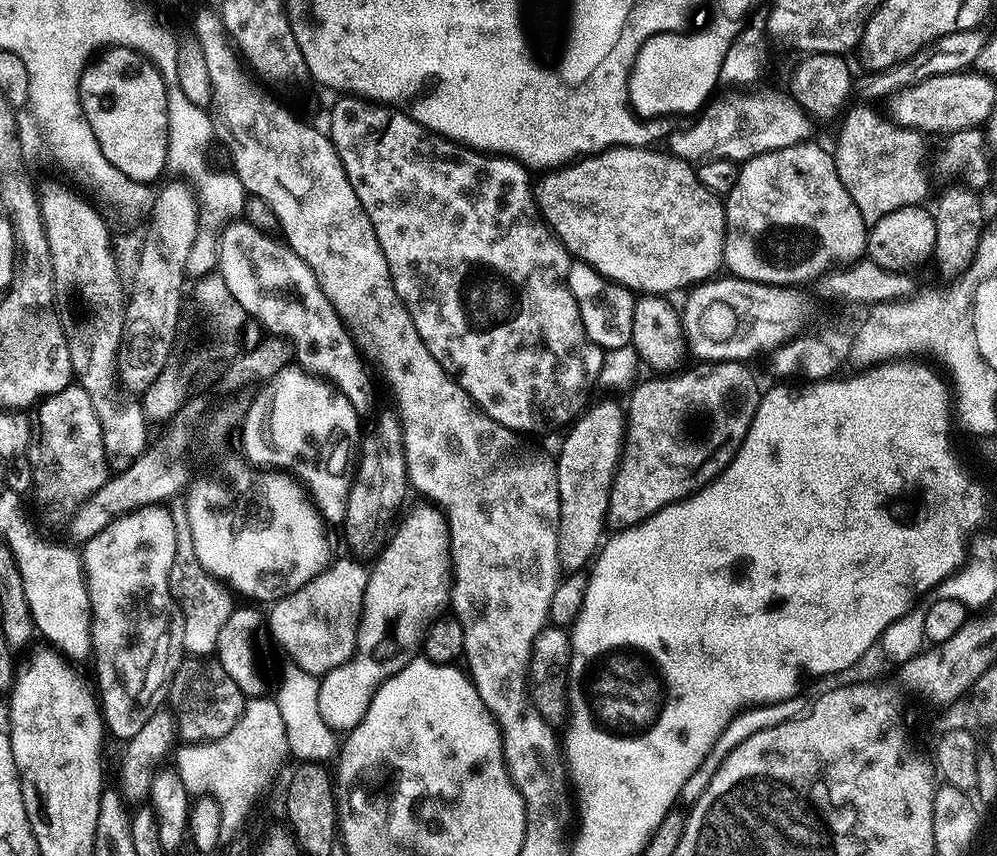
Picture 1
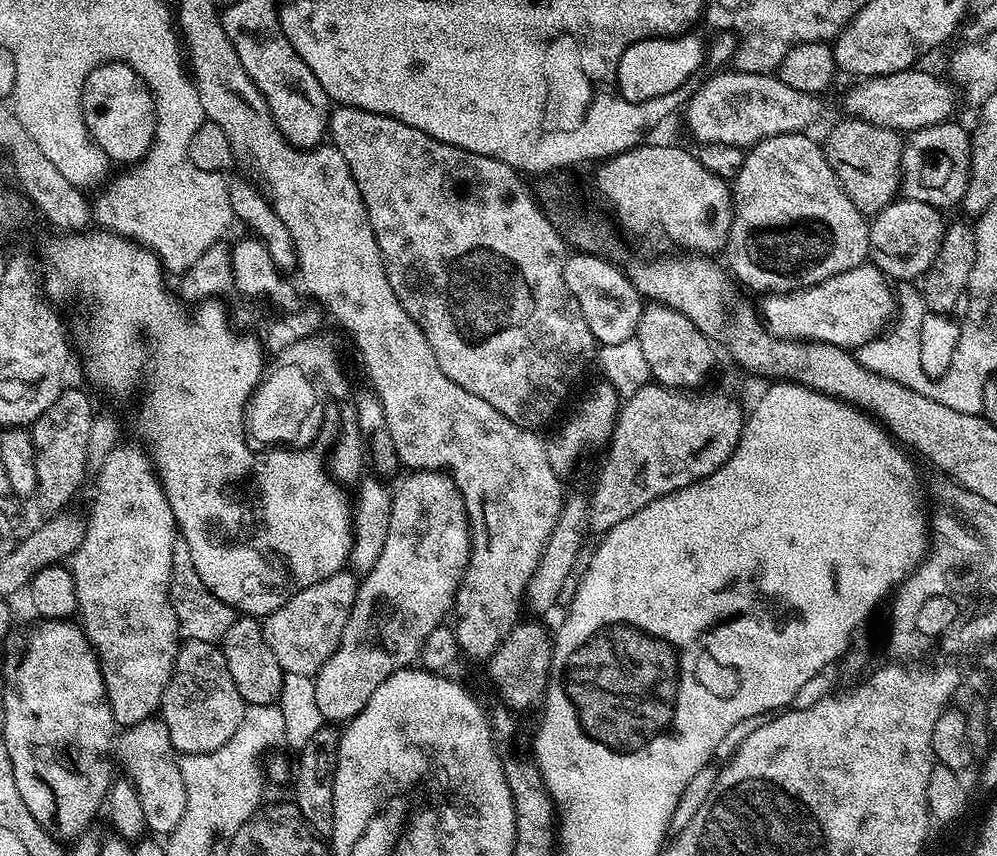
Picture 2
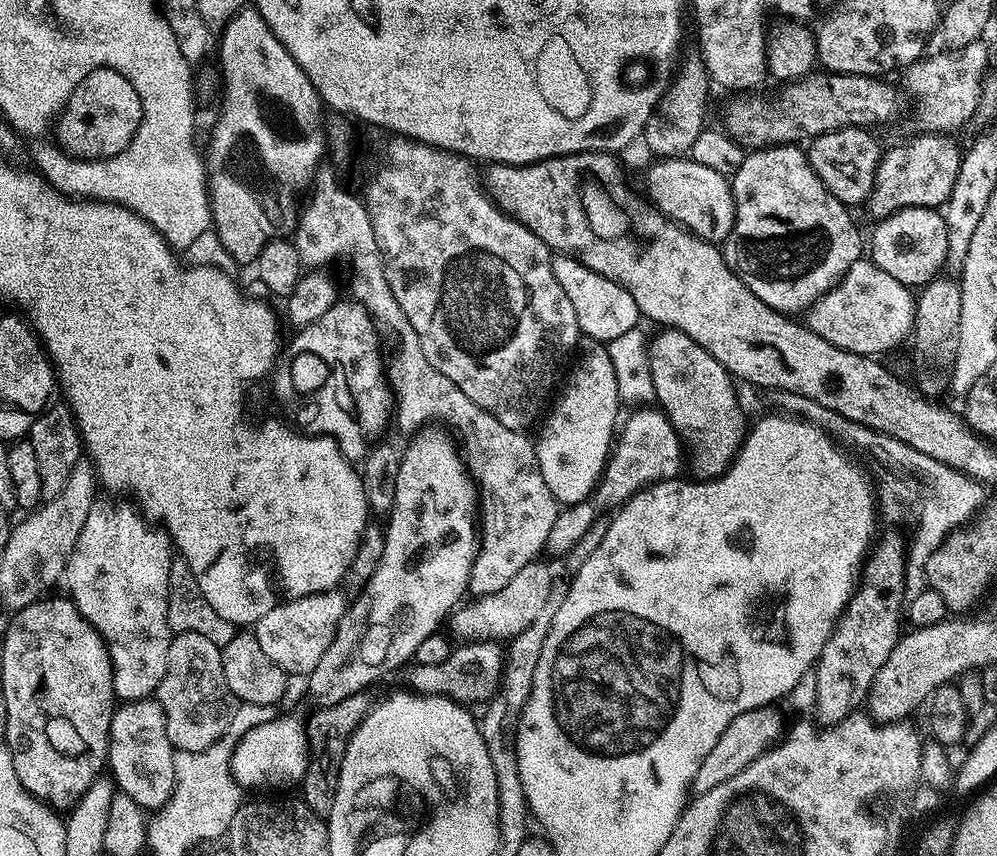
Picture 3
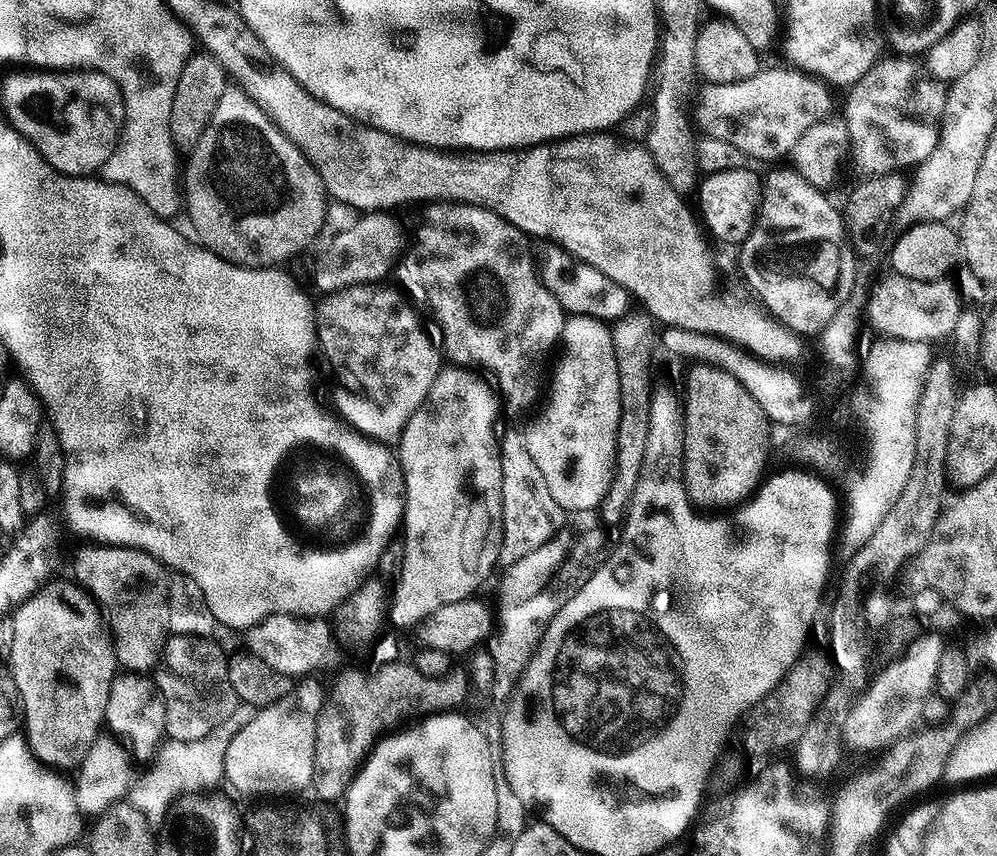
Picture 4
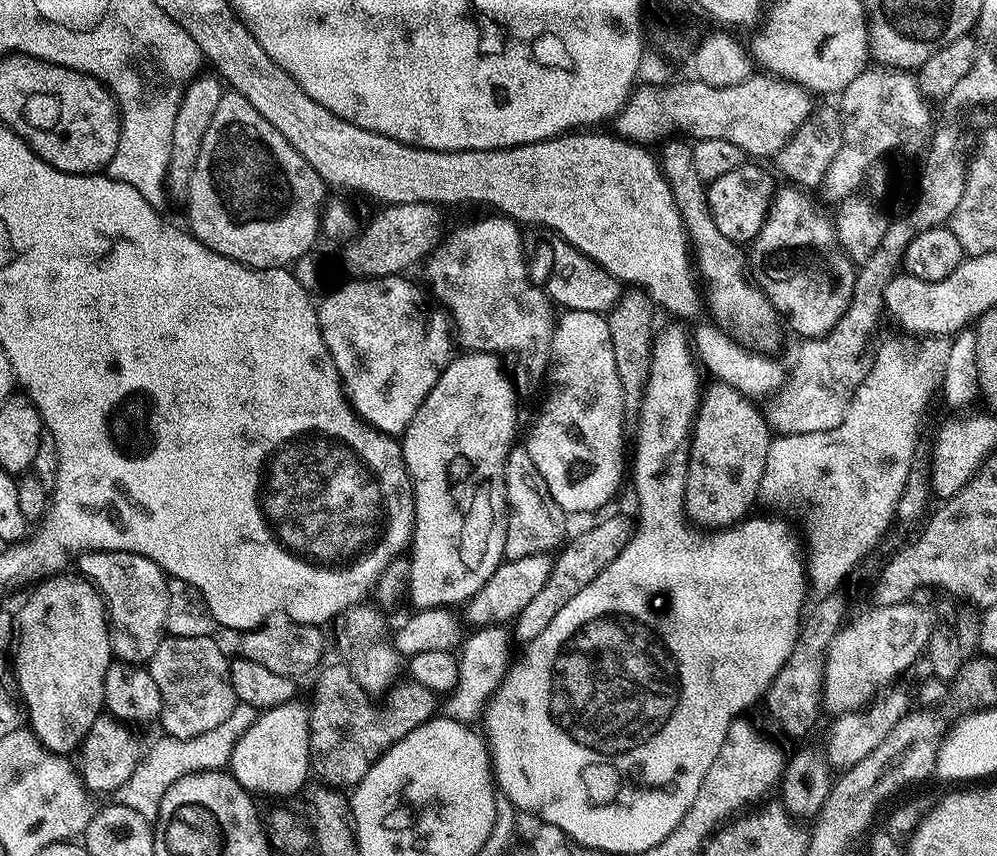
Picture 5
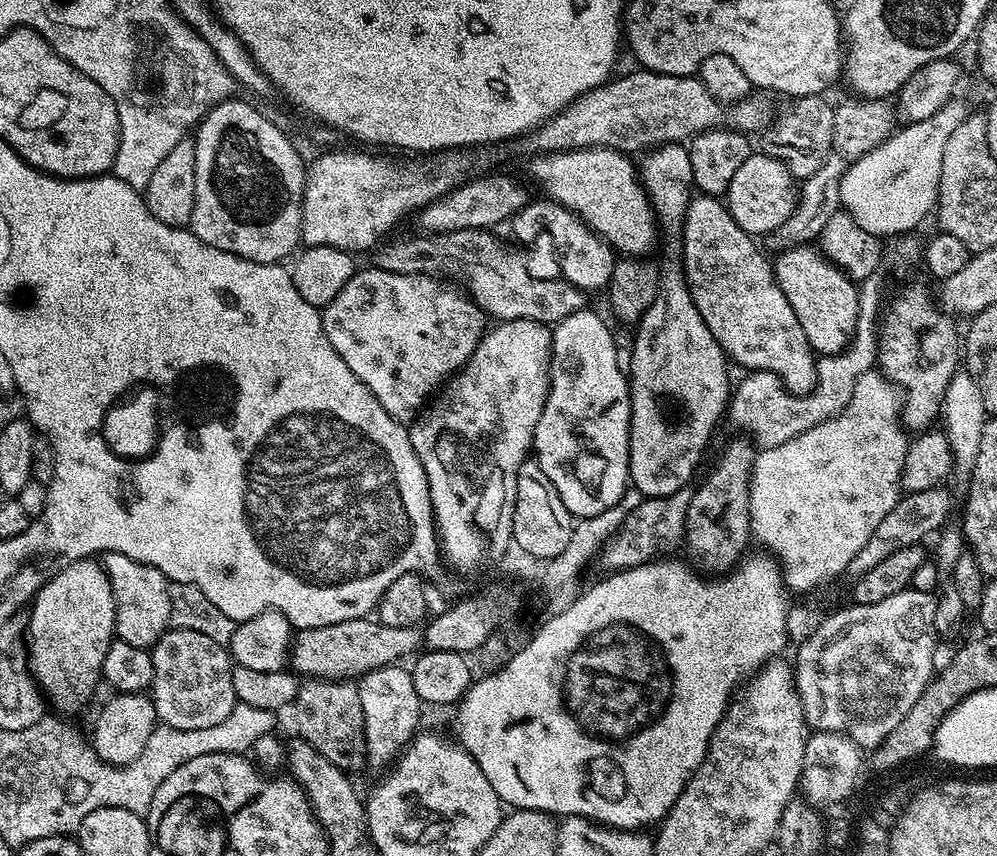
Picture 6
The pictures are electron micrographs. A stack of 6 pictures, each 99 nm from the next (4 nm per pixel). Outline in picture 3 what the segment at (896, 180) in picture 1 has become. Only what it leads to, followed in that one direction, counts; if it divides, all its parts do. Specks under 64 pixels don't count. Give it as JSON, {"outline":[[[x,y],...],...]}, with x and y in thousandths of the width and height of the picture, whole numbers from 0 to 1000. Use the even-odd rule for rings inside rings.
{"outline":[[[846,150],[815,159],[809,169],[810,188],[816,203],[820,203],[828,222],[832,222],[832,227],[837,227],[837,231],[849,241],[866,239],[875,224],[879,196],[885,181],[885,172],[875,157],[870,150]]]}

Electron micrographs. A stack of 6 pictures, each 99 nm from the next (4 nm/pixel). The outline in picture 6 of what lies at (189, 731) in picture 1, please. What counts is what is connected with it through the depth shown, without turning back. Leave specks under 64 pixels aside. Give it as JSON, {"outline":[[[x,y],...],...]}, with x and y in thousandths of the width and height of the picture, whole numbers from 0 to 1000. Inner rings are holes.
{"outline":[[[170,732],[151,758],[154,794],[151,814],[157,840],[169,850],[203,853],[225,843],[238,822],[235,811],[235,772],[226,754],[199,741],[199,736]]]}

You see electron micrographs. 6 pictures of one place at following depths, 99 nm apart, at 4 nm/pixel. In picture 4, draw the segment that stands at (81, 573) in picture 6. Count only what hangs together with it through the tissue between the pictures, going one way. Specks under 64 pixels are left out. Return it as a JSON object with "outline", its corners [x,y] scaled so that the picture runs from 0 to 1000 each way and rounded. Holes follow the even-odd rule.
{"outline":[[[53,675],[40,683],[33,696],[28,696],[11,716],[12,749],[8,752],[8,780],[12,784],[12,799],[20,812],[18,827],[24,831],[23,859],[29,880],[41,894],[52,900],[79,898],[86,876],[94,871],[105,849],[106,820],[110,815],[110,801],[118,789],[116,765],[112,758],[112,744],[100,717],[95,701],[71,676]]]}

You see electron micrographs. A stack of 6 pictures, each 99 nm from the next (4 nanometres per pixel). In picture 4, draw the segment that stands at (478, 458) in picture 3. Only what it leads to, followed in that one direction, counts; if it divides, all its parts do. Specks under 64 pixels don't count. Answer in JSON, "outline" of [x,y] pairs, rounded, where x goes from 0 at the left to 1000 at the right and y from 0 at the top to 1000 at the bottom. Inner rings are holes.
{"outline":[[[521,504],[510,505],[506,515],[501,515],[502,534],[502,632],[499,654],[509,661],[520,657],[520,652],[528,652],[532,643],[540,643],[544,633],[548,633],[560,619],[561,610],[568,603],[567,595],[562,593],[552,582],[552,571],[548,569],[548,558],[540,550],[536,535],[532,535],[532,526],[528,526],[528,516]]]}

